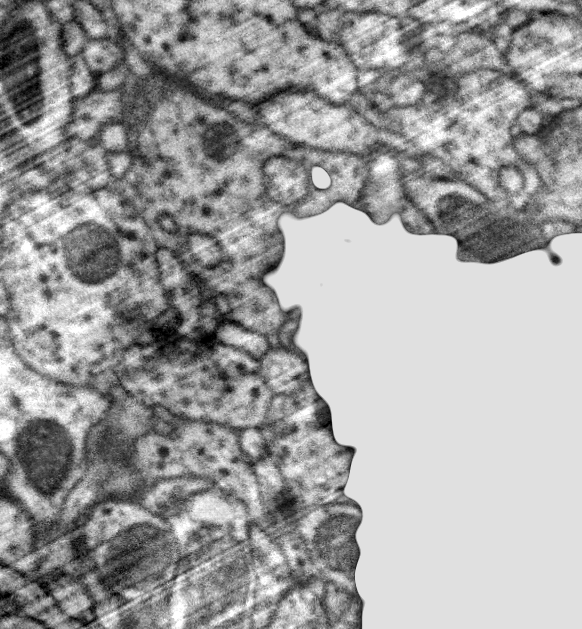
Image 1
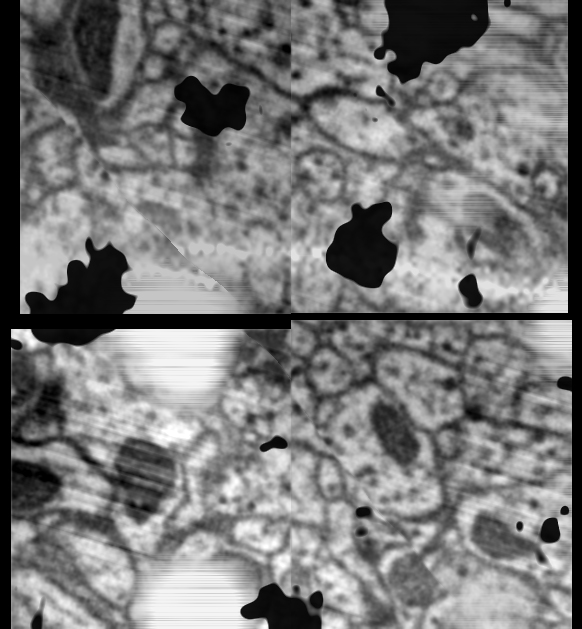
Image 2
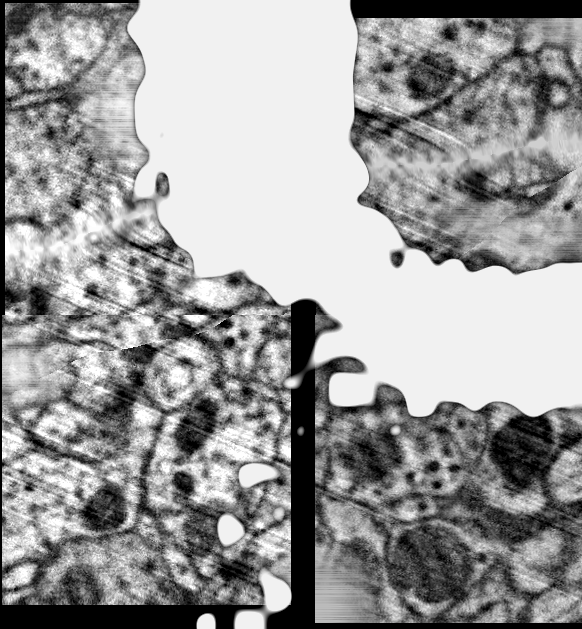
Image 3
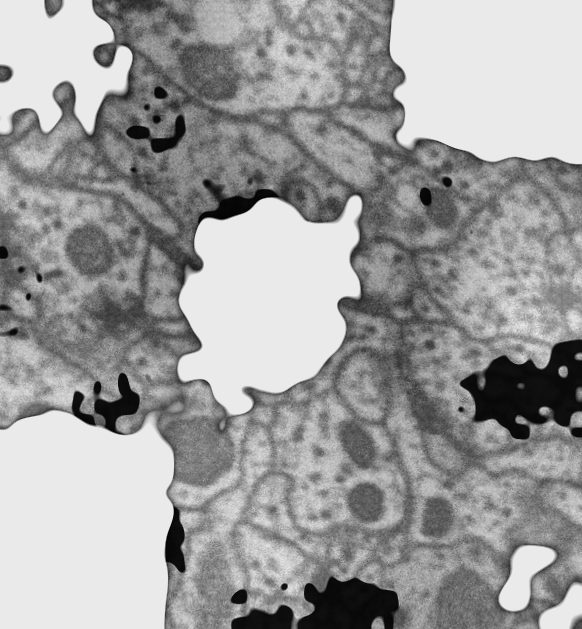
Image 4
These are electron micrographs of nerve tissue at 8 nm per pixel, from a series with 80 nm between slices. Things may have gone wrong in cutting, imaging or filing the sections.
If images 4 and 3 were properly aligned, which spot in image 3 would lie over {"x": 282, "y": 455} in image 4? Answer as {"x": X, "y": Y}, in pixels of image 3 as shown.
{"x": 266, "y": 443}

